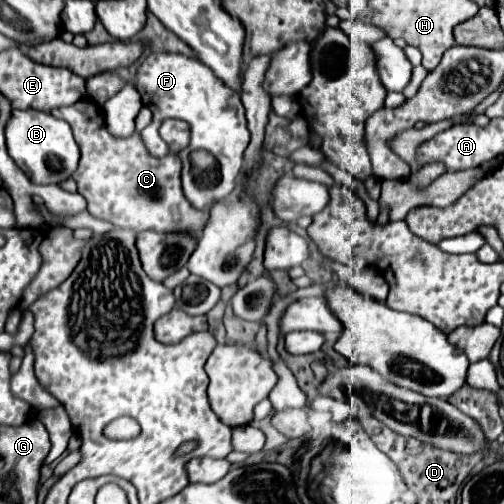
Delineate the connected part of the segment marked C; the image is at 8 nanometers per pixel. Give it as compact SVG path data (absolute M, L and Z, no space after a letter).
M81 98L73 106L53 108L51 114L69 122L73 128L75 140L81 150L79 168L73 174L73 180L79 186L79 194L87 200L87 210L91 216L99 220L107 220L117 228L133 228L141 230L157 230L157 232L173 232L185 230L193 234L201 234L207 214L199 212L189 204L181 190L181 162L179 160L161 160L153 158L145 144L141 142L141 134L133 132L129 138L113 138L103 122L103 112L89 98Z

